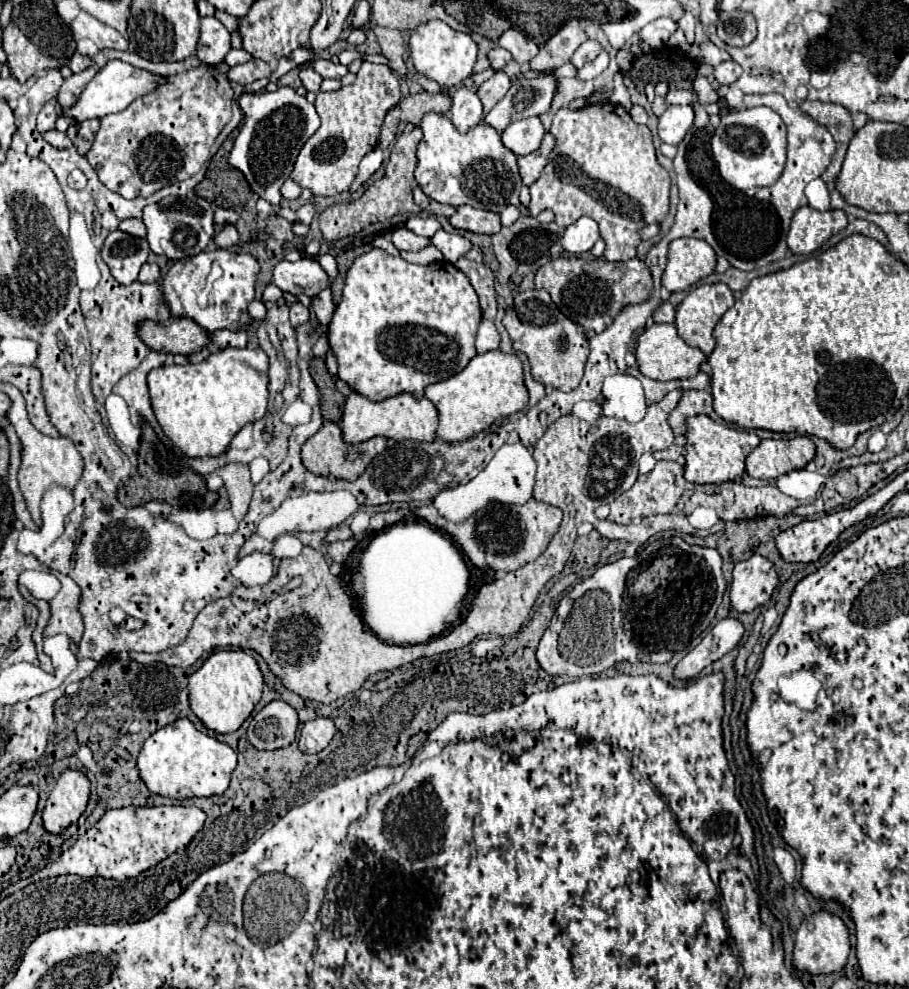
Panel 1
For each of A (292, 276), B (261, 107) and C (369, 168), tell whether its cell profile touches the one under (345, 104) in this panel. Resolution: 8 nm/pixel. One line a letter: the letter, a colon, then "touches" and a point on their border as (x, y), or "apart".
A: apart
B: touches (308, 138)
C: touches (358, 166)

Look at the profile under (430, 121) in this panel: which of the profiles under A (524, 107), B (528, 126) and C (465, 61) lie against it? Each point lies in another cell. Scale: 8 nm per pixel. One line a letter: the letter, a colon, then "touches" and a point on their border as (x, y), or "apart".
A: touches (491, 126)
B: touches (506, 146)
C: apart

